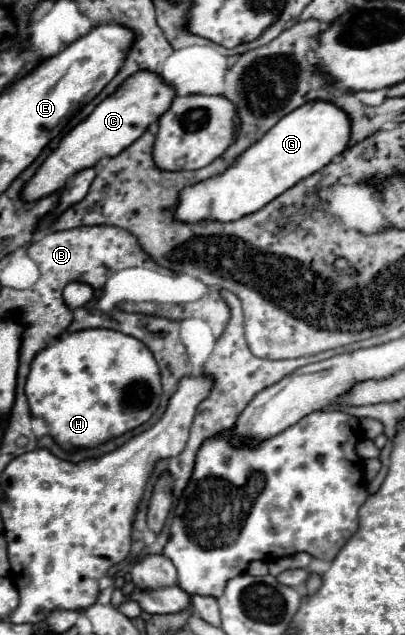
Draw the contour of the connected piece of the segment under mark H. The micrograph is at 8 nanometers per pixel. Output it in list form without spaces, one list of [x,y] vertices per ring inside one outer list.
[[[83,329],[77,333],[63,333],[57,341],[53,341],[53,345],[47,345],[41,353],[37,353],[27,375],[25,395],[31,415],[41,417],[49,425],[53,441],[61,449],[75,453],[79,449],[91,449],[107,443],[147,423],[159,407],[163,385],[157,361],[143,341],[113,329]]]

